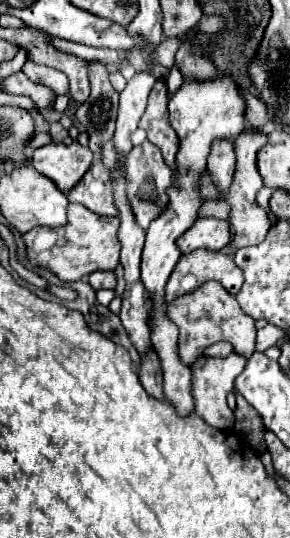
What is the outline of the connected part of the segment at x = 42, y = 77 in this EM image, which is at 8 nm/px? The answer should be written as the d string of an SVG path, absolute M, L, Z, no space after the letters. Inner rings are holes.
M26 61L22 71L26 73L26 77L30 81L36 81L40 85L46 85L48 89L52 89L56 95L68 95L68 77L64 77L64 73L60 73L58 69L46 67L46 65L36 65Z

